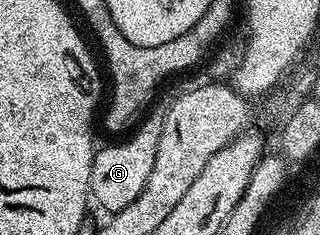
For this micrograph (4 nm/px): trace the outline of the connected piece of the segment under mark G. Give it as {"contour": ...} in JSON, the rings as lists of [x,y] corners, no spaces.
{"contour":[[[159,114],[152,115],[129,139],[124,139],[121,143],[116,143],[113,147],[104,147],[95,152],[92,156],[92,189],[91,198],[100,207],[105,207],[105,212],[115,213],[126,209],[126,205],[130,205],[130,201],[134,201],[134,197],[138,197],[138,193],[142,193],[142,189],[146,185],[146,177],[150,177],[150,169],[154,169],[154,157],[158,157],[158,137],[162,133],[163,118]]]}

